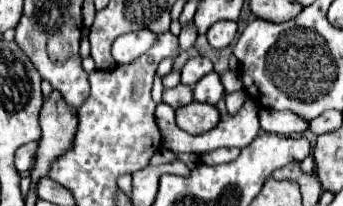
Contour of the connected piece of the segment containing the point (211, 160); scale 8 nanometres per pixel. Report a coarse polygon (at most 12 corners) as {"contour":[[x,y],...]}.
{"contour":[[219,148],[201,156],[205,164],[237,160],[239,148]]}

